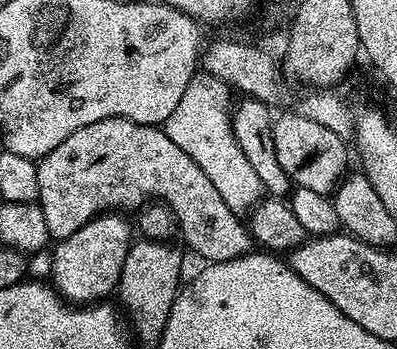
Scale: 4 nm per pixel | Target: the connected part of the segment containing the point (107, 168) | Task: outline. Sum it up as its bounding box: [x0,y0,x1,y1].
[36,116,256,264]

